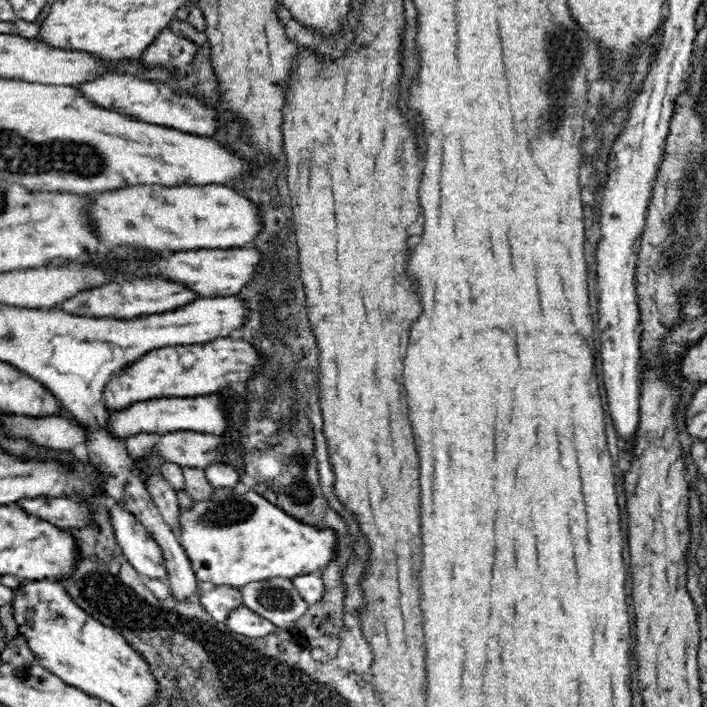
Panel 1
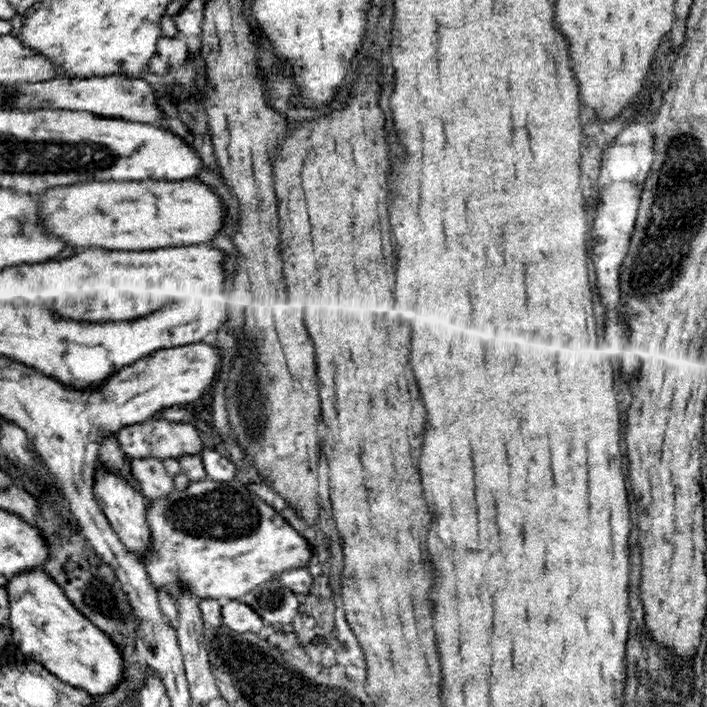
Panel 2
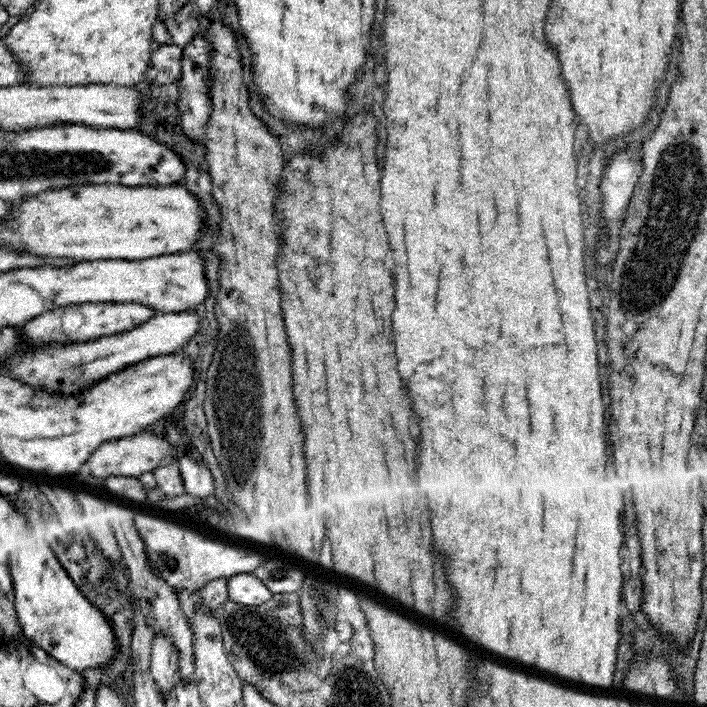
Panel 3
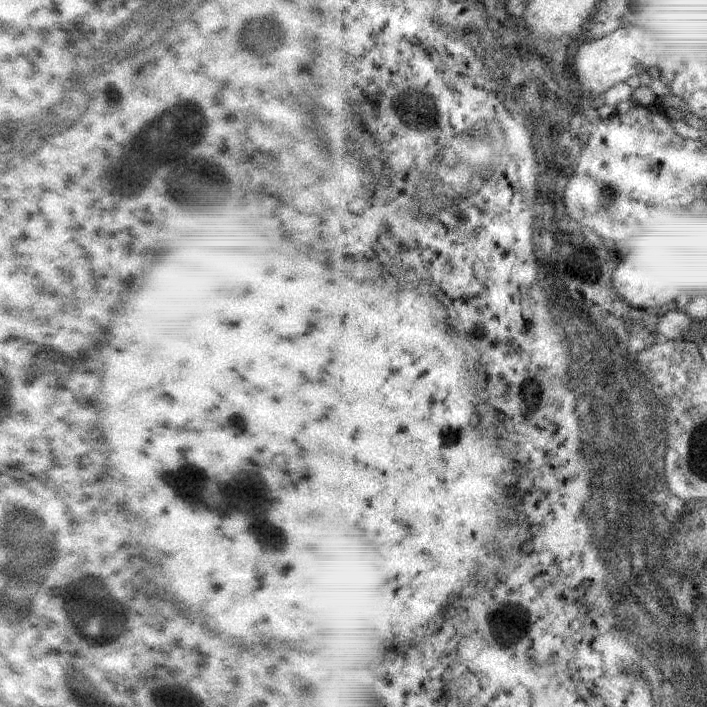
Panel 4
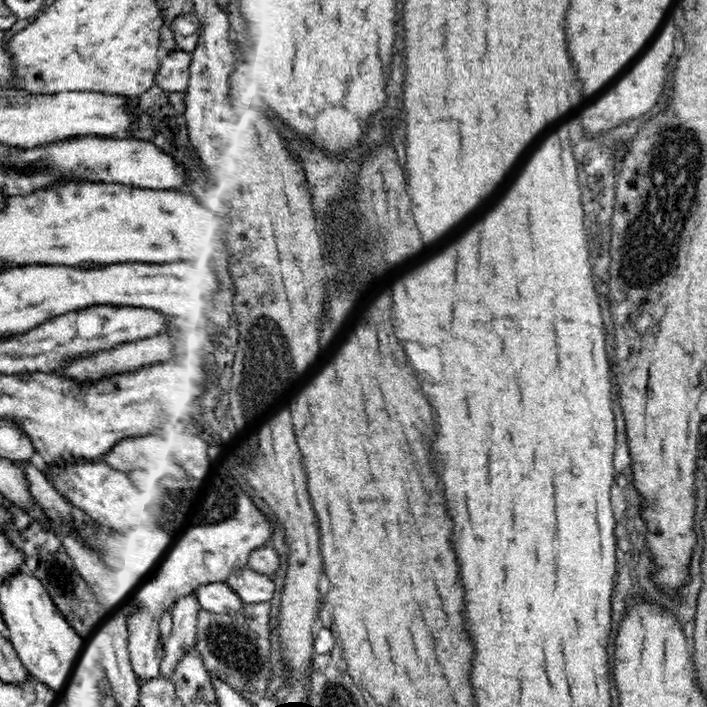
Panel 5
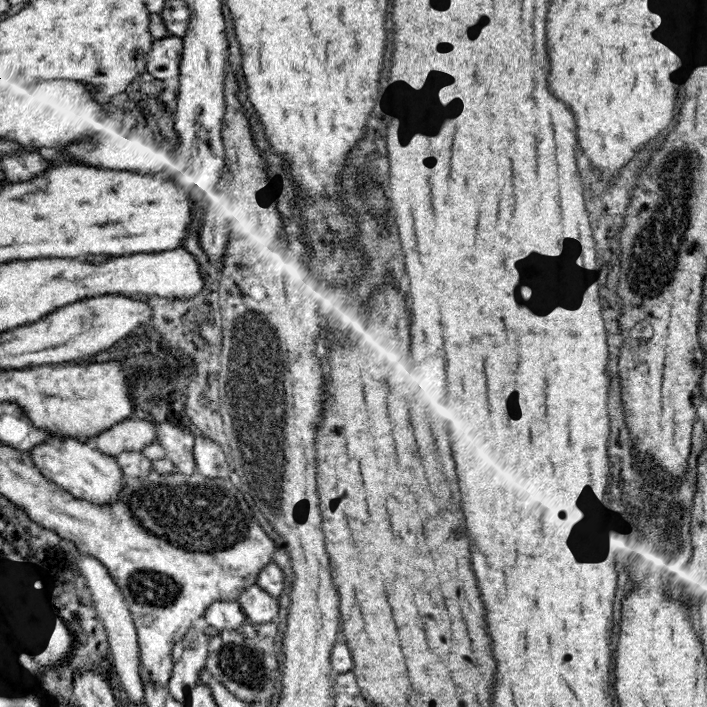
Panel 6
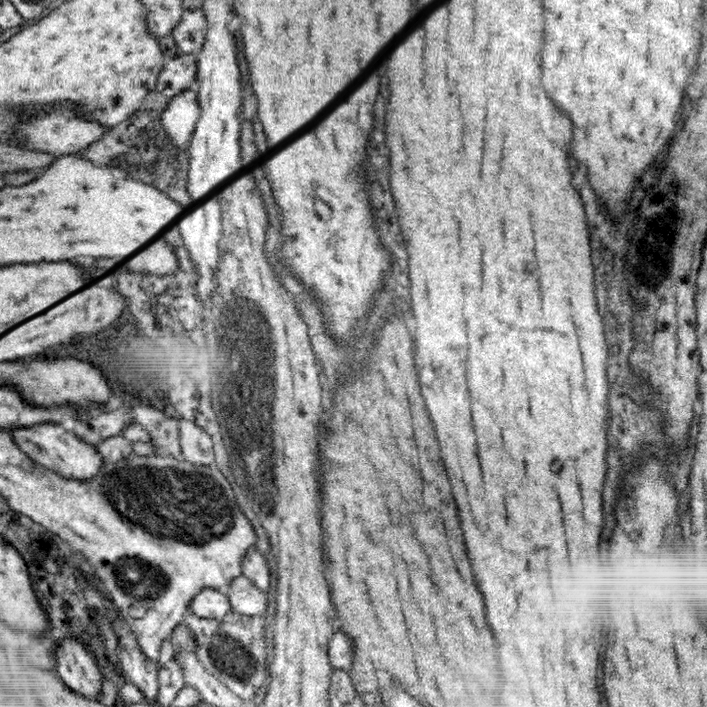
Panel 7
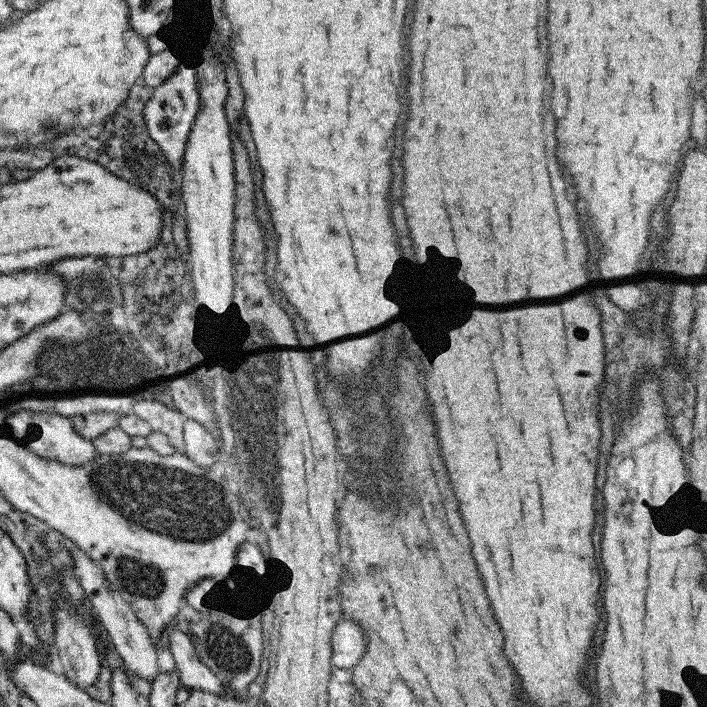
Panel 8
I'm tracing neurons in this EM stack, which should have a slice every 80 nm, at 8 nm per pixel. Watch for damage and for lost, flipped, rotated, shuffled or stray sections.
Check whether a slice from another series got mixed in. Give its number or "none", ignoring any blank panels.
4

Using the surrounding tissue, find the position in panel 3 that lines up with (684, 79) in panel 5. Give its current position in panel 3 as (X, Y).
(685, 102)

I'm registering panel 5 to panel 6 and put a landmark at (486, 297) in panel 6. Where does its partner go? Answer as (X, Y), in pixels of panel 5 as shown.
(475, 278)

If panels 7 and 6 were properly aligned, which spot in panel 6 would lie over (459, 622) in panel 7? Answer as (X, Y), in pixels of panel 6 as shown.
(466, 628)

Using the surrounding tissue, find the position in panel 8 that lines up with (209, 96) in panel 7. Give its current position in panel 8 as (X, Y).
(200, 89)

